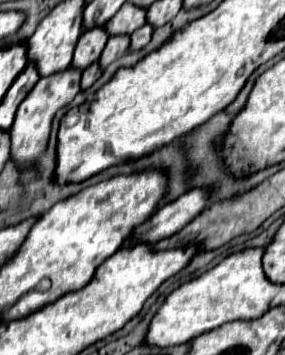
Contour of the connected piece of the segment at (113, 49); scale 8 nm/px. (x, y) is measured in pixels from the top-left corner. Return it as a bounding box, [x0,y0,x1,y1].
[99,36,129,68]

